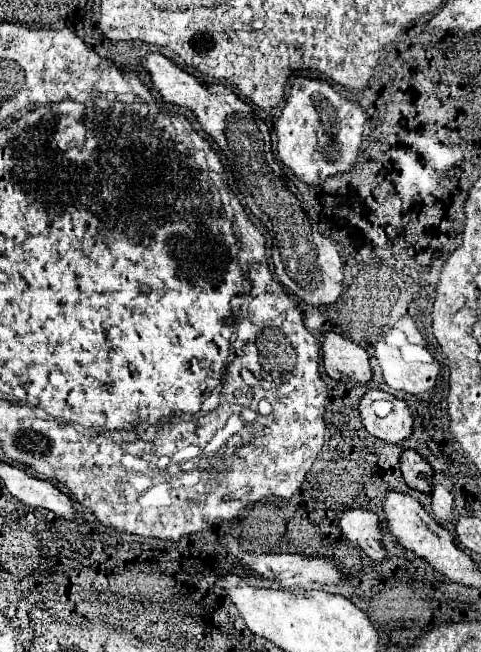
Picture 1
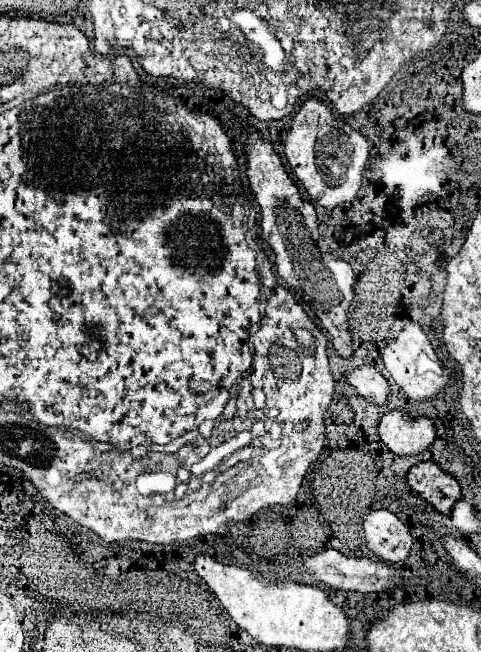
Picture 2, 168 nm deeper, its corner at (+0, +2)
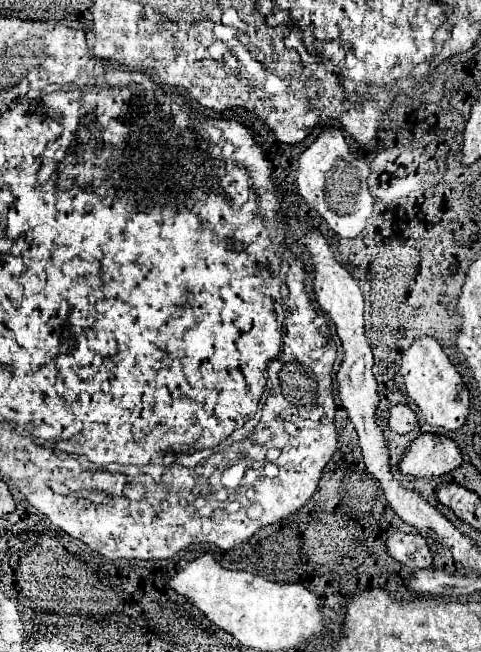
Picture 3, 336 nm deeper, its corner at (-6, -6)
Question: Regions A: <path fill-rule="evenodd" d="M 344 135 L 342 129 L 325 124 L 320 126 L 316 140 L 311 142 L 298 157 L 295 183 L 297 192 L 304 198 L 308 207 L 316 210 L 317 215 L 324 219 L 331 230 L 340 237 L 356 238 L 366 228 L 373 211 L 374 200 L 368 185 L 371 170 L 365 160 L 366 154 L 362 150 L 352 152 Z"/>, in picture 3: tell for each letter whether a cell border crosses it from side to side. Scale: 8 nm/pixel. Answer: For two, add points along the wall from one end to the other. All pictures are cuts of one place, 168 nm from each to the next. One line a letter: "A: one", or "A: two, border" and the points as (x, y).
A: one

